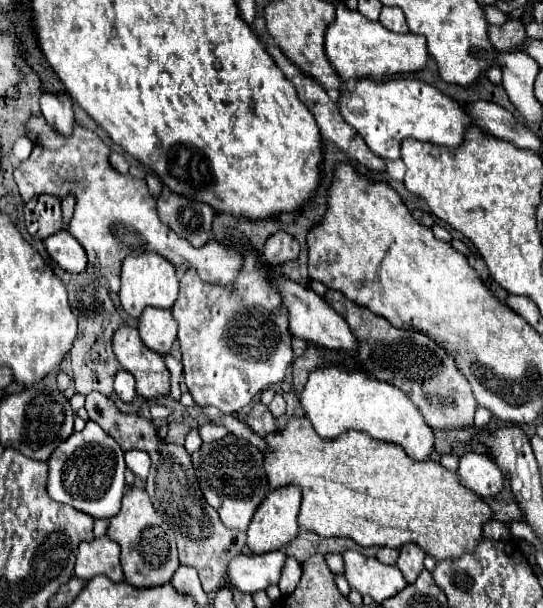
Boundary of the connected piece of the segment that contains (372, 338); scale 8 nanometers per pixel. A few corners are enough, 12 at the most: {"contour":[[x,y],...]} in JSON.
{"contour":[[326,291],[354,351],[308,343],[292,363],[296,399],[314,369],[346,367],[398,387],[432,429],[474,425],[476,401],[454,359]]}

